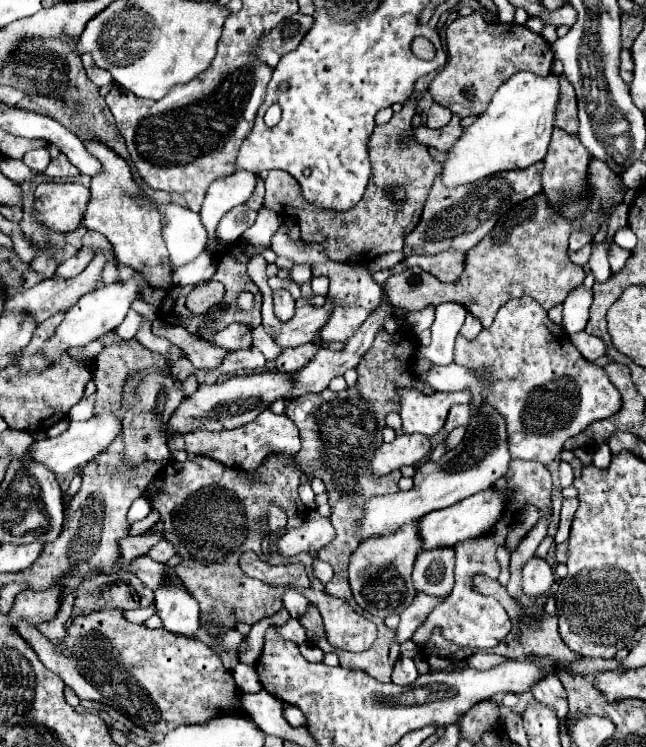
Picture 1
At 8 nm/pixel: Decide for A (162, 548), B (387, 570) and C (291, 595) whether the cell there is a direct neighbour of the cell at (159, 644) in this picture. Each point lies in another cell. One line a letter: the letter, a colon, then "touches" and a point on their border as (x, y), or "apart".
A: apart
B: apart
C: apart

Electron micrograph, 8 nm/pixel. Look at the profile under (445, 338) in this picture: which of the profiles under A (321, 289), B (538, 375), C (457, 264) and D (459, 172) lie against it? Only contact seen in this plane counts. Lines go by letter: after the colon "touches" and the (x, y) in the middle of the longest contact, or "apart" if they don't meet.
A: apart
B: touches (453, 349)
C: apart
D: apart

